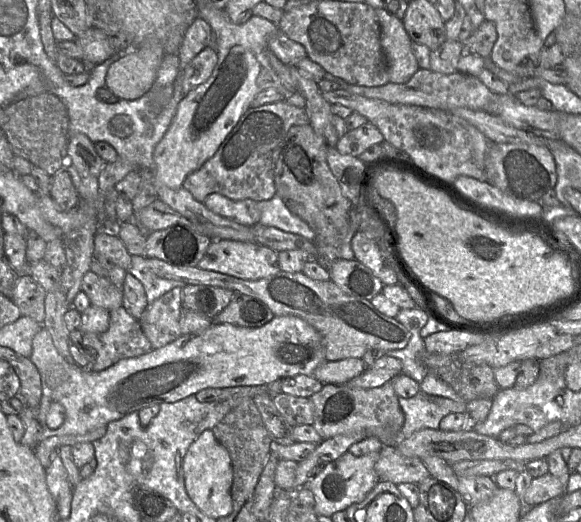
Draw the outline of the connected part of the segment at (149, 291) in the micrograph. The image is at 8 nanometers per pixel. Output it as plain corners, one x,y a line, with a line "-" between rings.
132,256
131,266
126,274
130,273
143,285
148,304
153,303
175,287
185,286
182,281
158,277
149,268
145,268
146,261
148,257

